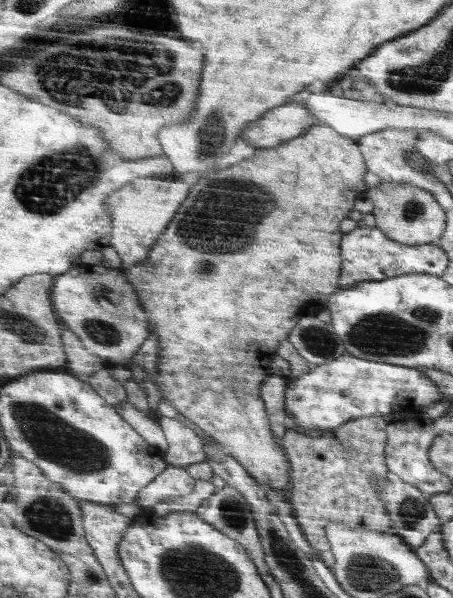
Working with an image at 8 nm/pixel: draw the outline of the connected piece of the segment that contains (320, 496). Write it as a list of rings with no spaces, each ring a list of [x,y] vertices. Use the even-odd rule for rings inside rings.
[[[374,415],[351,419],[335,429],[321,429],[319,438],[287,429],[285,437],[279,439],[291,467],[287,502],[313,551],[331,550],[326,539],[326,527],[330,523],[341,522],[347,528],[363,527],[388,533],[393,528],[394,521],[387,516],[386,504],[372,487],[372,483],[380,483],[380,479],[389,476],[385,454],[387,426],[381,415]]]

